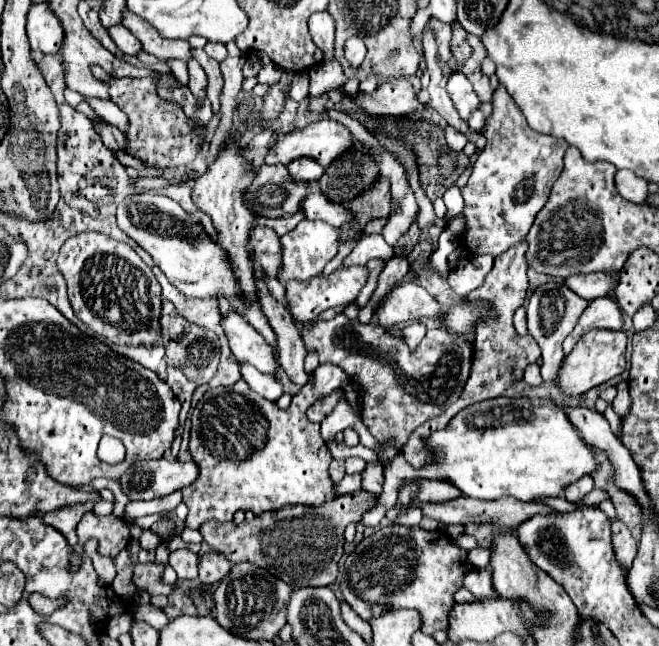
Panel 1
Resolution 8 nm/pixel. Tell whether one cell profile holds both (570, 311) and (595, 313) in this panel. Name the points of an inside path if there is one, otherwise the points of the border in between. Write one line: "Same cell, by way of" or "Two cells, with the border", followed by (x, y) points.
Two cells, with the border (566, 354), (563, 351), (563, 341), (576, 327), (580, 316), (588, 307), (589, 301)

